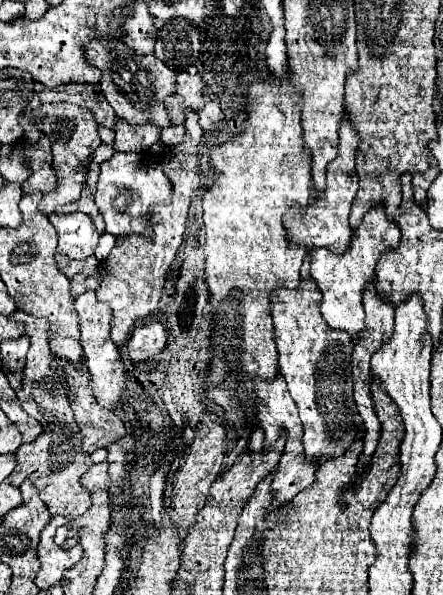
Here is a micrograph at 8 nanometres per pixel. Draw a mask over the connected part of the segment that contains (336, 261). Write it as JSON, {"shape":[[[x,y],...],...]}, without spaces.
{"shape":[[[372,208],[360,228],[354,232],[350,250],[346,250],[344,256],[334,256],[330,250],[314,250],[312,252],[312,278],[316,280],[320,292],[322,292],[322,318],[328,322],[330,328],[348,332],[352,340],[356,340],[364,332],[364,304],[362,294],[366,284],[372,284],[376,278],[376,264],[380,256],[388,250],[398,248],[400,244],[400,230],[394,222],[390,222],[382,208]]]}

